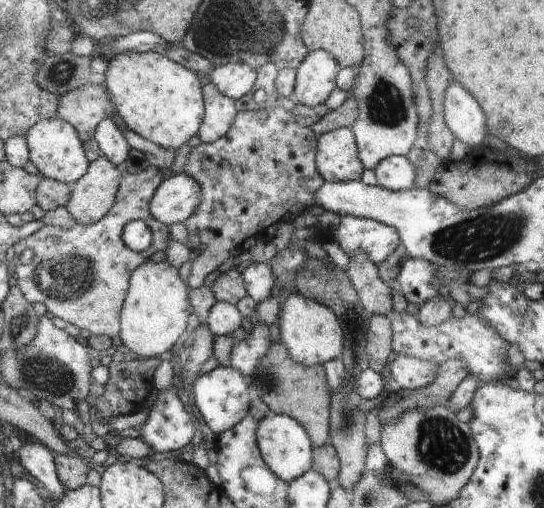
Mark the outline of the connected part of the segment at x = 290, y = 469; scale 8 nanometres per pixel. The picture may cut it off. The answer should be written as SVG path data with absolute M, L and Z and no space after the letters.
M270 413L260 420L264 426L260 426L260 446L264 446L264 458L268 458L268 466L284 478L284 482L290 483L302 477L314 464L314 446L311 437L304 427L288 415Z

